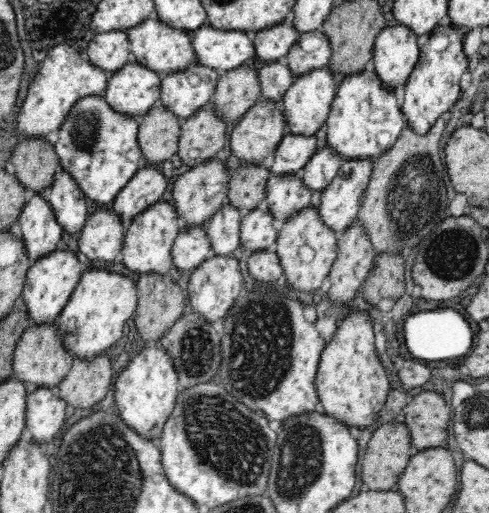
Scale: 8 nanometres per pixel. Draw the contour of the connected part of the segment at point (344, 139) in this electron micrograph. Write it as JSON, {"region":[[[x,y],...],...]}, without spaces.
{"region":[[[370,67],[360,74],[339,81],[326,125],[327,147],[333,149],[342,158],[342,162],[375,163],[398,141],[403,128],[407,127],[407,120],[397,105],[395,94],[383,88],[379,76]]]}

